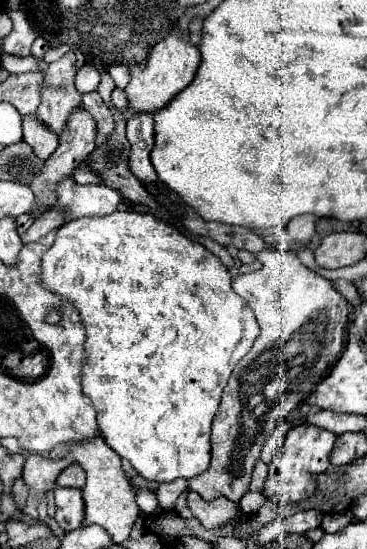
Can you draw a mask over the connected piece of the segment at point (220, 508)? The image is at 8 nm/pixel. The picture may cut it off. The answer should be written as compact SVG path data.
M188 490L188 508L192 510L192 514L202 522L202 526L206 528L216 528L216 526L224 526L228 524L236 512L238 506L230 500L226 500L224 496L218 496L218 500L202 500L198 496L198 492Z

